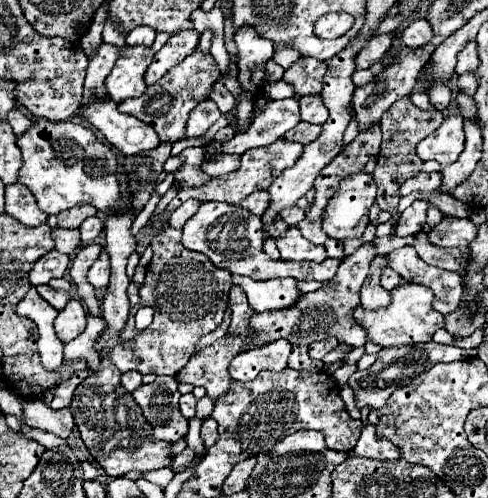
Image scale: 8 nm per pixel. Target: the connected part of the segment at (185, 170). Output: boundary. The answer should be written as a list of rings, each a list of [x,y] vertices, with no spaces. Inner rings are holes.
[[[186,165],[186,167],[180,167],[180,169],[174,173],[174,183],[172,183],[172,185],[178,187],[178,189],[184,189],[184,187],[200,187],[211,179],[211,176],[202,173],[200,167],[196,167],[196,165]]]

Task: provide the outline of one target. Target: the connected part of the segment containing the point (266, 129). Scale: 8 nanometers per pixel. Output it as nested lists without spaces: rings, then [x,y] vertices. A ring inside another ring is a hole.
[[[296,97],[272,101],[254,115],[254,123],[250,125],[246,133],[236,133],[234,139],[222,145],[222,153],[242,155],[244,151],[254,149],[254,147],[272,145],[298,123],[300,123],[300,113],[298,113]]]

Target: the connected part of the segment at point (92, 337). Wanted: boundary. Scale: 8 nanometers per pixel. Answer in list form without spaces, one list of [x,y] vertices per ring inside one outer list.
[[[92,317],[92,319],[88,319],[88,327],[86,327],[86,331],[84,331],[80,337],[76,337],[72,343],[68,343],[68,345],[64,347],[64,359],[68,359],[68,361],[86,359],[90,369],[96,371],[100,364],[100,358],[92,345],[94,345],[98,333],[104,331],[104,327],[106,327],[106,325],[104,325],[104,321],[102,321],[100,317]]]

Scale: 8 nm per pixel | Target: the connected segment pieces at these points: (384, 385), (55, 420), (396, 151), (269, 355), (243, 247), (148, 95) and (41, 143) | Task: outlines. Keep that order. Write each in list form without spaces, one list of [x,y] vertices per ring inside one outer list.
[[[434,341],[428,343],[416,343],[416,345],[404,345],[400,347],[400,359],[392,361],[390,365],[376,361],[368,371],[356,371],[350,379],[348,385],[354,391],[354,399],[356,399],[356,407],[372,407],[372,409],[380,409],[386,401],[388,395],[392,395],[392,391],[396,391],[396,387],[404,387],[408,383],[412,383],[412,379],[416,379],[416,375],[428,371],[430,367],[434,367],[436,363],[444,363],[444,361],[460,361],[472,357],[472,351],[468,349],[460,349],[460,347],[450,347],[450,345],[440,345]]]
[[[26,399],[22,403],[22,415],[24,423],[28,427],[36,427],[48,433],[54,433],[58,437],[68,437],[74,429],[74,417],[70,409],[52,409],[40,399]]]
[[[408,97],[400,99],[400,103],[394,103],[394,107],[390,107],[380,121],[380,129],[382,129],[382,147],[380,147],[380,155],[378,155],[378,165],[374,169],[374,181],[378,185],[378,205],[384,211],[392,213],[392,225],[398,223],[398,201],[400,201],[400,187],[404,181],[412,179],[414,175],[420,173],[422,169],[422,159],[416,155],[416,145],[430,135],[432,131],[436,131],[444,121],[444,115],[440,111],[424,111],[418,109],[414,103],[408,101]]]
[[[278,339],[276,343],[268,343],[264,347],[256,347],[236,355],[228,367],[230,377],[234,381],[252,381],[260,371],[280,371],[286,369],[288,355],[292,345],[286,339]]]
[[[202,203],[198,213],[186,221],[182,229],[182,245],[190,251],[204,253],[216,267],[230,273],[246,275],[256,281],[274,277],[294,277],[298,281],[330,281],[342,259],[326,259],[322,263],[307,261],[272,261],[262,249],[262,219],[246,209],[228,203]]]
[[[196,49],[188,59],[184,59],[184,63],[176,65],[168,75],[164,75],[158,83],[150,85],[144,95],[134,97],[134,99],[126,99],[118,105],[120,113],[128,113],[134,115],[136,119],[148,123],[150,127],[154,127],[154,131],[158,133],[160,141],[180,141],[184,139],[184,127],[188,121],[190,111],[208,97],[212,85],[218,81],[218,65],[212,59],[212,55],[204,55],[200,49]]]
[[[38,119],[24,135],[16,139],[16,143],[22,151],[18,181],[34,193],[38,207],[44,213],[58,215],[64,209],[72,209],[84,203],[90,203],[104,213],[118,209],[120,187],[116,181],[116,155],[84,125],[72,121],[54,123],[48,119]]]

